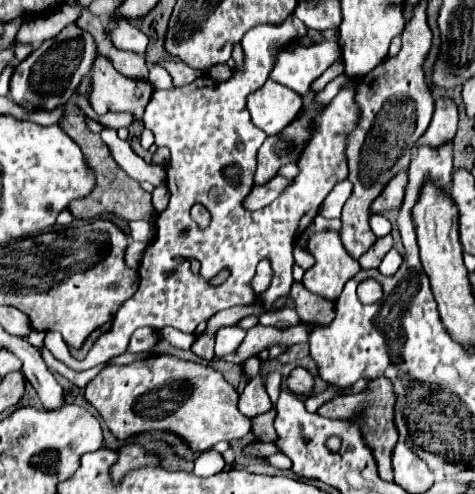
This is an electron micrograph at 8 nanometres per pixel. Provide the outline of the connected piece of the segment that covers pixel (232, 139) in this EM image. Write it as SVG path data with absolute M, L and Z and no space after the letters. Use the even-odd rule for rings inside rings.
M241 68L235 72L235 76L227 82L215 82L207 76L201 76L193 80L191 84L183 88L171 88L171 90L157 90L151 98L151 102L145 108L143 124L145 128L153 130L155 134L155 144L157 146L167 146L171 152L169 164L167 164L167 188L171 192L171 200L165 212L157 216L157 238L151 246L147 246L139 274L139 290L133 294L131 300L127 300L115 314L113 326L109 332L101 334L101 338L95 342L91 352L83 362L79 362L79 370L89 370L93 366L99 366L103 362L111 360L114 356L119 356L127 350L129 338L137 328L148 326L159 331L165 326L170 326L191 334L199 326L199 322L207 320L209 316L217 314L219 310L237 306L237 304L253 304L255 296L251 290L251 278L255 276L255 266L267 258L273 266L273 282L262 294L262 300L266 312L272 311L272 305L281 296L287 296L293 284L293 244L295 238L301 236L301 232L313 222L313 218L319 212L321 202L325 196L331 192L331 188L347 178L347 158L345 158L345 148L347 148L347 138L349 132L357 126L357 102L355 102L355 86L345 86L323 110L319 118L319 130L313 132L311 142L303 150L301 158L297 160L301 172L293 180L293 184L269 206L257 212L245 210L241 204L245 196L253 188L253 174L257 166L257 150L267 138L263 130L259 130L249 116L247 110L247 96L263 86L263 78L259 74L247 74L247 68ZM193 202L205 204L211 212L211 224L207 230L199 230L195 222L189 216L189 208ZM221 270L229 270L231 276L219 284L213 286L209 284L211 278L215 278Z

